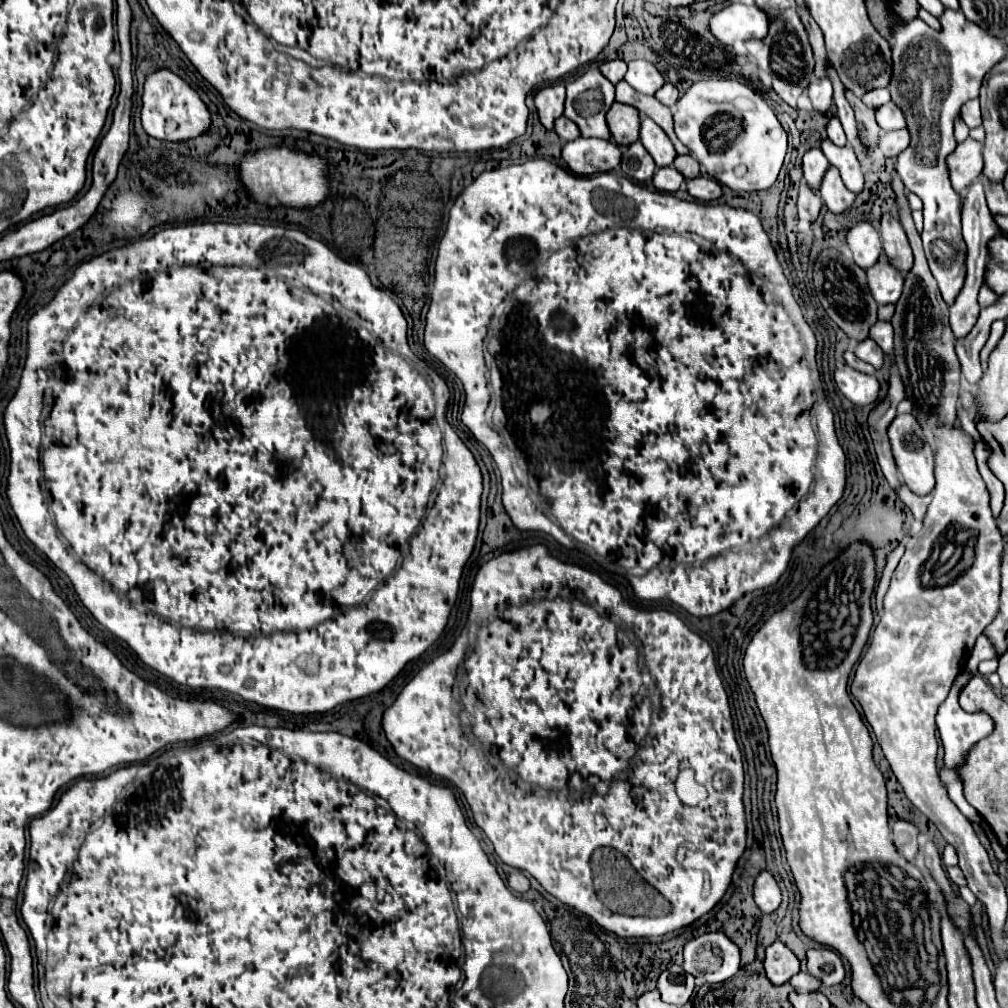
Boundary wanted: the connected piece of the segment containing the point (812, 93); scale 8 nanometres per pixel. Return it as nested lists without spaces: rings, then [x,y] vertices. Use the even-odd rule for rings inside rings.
[[[813,77],[813,81],[809,83],[809,99],[813,103],[813,107],[821,113],[829,111],[831,103],[833,103],[833,87],[829,79],[817,79]]]

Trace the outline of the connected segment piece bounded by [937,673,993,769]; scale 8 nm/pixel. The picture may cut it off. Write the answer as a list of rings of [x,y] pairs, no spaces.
[[[957,675],[947,699],[941,703],[937,713],[937,729],[945,747],[945,765],[953,769],[959,761],[965,759],[967,751],[985,735],[993,731],[993,721],[985,713],[965,713],[957,697],[961,689],[969,683],[969,675]]]

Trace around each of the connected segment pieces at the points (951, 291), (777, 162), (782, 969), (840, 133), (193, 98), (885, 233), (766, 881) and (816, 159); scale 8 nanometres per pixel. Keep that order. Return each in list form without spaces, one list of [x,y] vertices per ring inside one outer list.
[[[945,9],[941,17],[937,17],[941,23],[941,29],[931,29],[923,19],[915,17],[905,21],[901,15],[895,11],[889,13],[889,29],[891,29],[891,59],[893,59],[893,77],[889,81],[889,93],[891,101],[901,107],[907,119],[907,129],[911,143],[905,151],[899,153],[897,157],[897,171],[905,183],[905,187],[919,195],[923,201],[923,215],[925,215],[925,227],[921,233],[923,239],[923,249],[929,261],[929,269],[933,277],[937,279],[939,291],[945,299],[947,305],[951,305],[957,299],[957,293],[961,291],[961,285],[965,285],[965,241],[961,241],[961,195],[951,187],[949,181],[949,167],[947,167],[947,157],[953,153],[957,147],[953,139],[953,123],[961,115],[961,107],[969,101],[979,97],[981,81],[985,73],[1001,61],[1007,51],[1005,43],[981,29],[979,25],[973,25],[973,21],[967,21],[961,11]]]
[[[731,79],[697,81],[677,101],[673,121],[679,141],[721,185],[733,191],[765,191],[777,181],[787,151],[787,133],[775,111],[747,85]]]
[[[775,941],[767,947],[765,971],[767,971],[767,977],[773,985],[783,985],[795,973],[799,973],[799,959],[781,941]]]
[[[833,115],[829,121],[827,121],[827,135],[829,139],[835,143],[835,145],[845,145],[847,139],[845,139],[845,131],[841,127],[841,121],[837,115]]]
[[[161,69],[147,77],[145,89],[143,89],[143,109],[141,109],[141,123],[143,129],[157,139],[167,141],[185,141],[201,135],[209,129],[211,119],[205,103],[199,99],[199,95],[175,73]]]
[[[883,213],[881,217],[881,241],[883,251],[893,261],[893,265],[907,273],[913,265],[913,253],[899,219],[893,217],[891,213]]]
[[[761,871],[753,885],[753,899],[763,913],[773,913],[781,905],[781,891],[769,871]]]
[[[819,147],[809,149],[809,151],[803,155],[803,177],[805,177],[805,181],[807,181],[813,189],[819,189],[821,179],[823,179],[823,175],[825,175],[827,167],[829,167],[829,161],[827,161],[827,157],[821,153]]]

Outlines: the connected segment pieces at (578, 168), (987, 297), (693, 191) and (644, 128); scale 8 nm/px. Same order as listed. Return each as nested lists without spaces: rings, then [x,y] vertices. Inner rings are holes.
[[[577,137],[563,145],[561,157],[575,175],[593,175],[613,171],[621,161],[619,145],[597,137]]]
[[[983,281],[981,285],[981,293],[979,293],[979,305],[993,305],[993,301],[997,301],[997,293],[993,293],[993,289],[989,289],[989,285]]]
[[[695,177],[687,181],[687,191],[699,201],[715,201],[721,197],[721,185],[709,177]]]
[[[641,115],[639,141],[645,145],[649,155],[655,159],[657,167],[673,165],[673,159],[677,157],[677,153],[669,141],[669,137],[665,137],[665,133],[661,133],[661,129],[657,129],[657,125],[653,125],[653,121],[649,121],[649,117],[645,117],[645,115]]]

